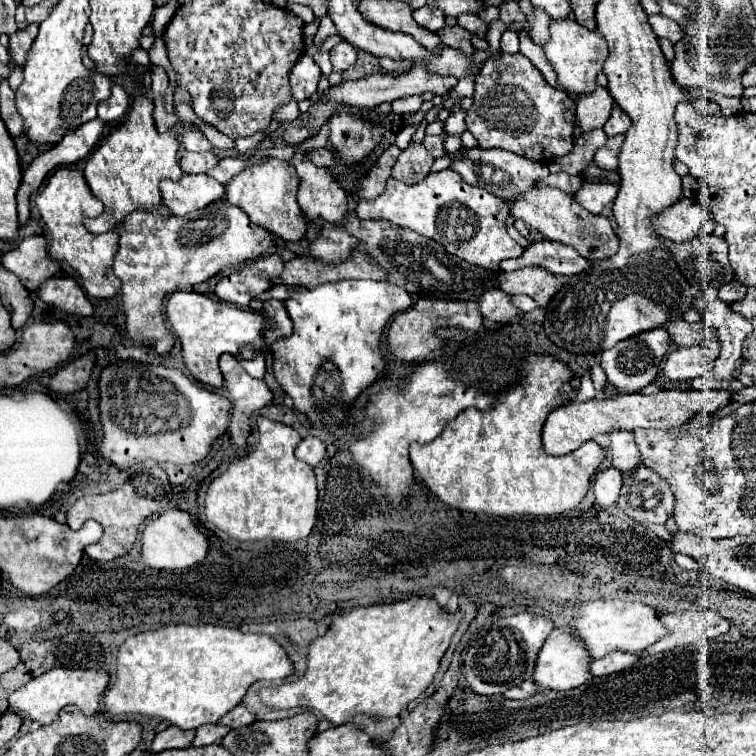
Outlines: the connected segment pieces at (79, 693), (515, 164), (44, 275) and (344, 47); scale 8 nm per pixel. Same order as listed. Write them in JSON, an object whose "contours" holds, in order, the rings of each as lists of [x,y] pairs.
{"contours":[[[[51,668],[49,672],[33,678],[23,688],[15,690],[9,696],[9,706],[23,718],[31,718],[39,724],[51,724],[57,718],[59,710],[67,704],[77,704],[83,710],[83,714],[93,716],[99,710],[99,696],[107,688],[107,684],[109,672],[105,672],[103,668]]],[[[463,148],[461,154],[457,156],[457,160],[453,162],[451,170],[459,172],[465,182],[471,182],[471,184],[495,194],[497,198],[503,198],[503,200],[509,200],[509,202],[521,198],[539,180],[549,176],[547,164],[531,162],[531,160],[517,156],[517,154],[511,154],[507,150],[483,150],[483,148],[471,148],[471,150]]],[[[45,236],[25,238],[19,248],[1,256],[7,270],[15,272],[27,290],[37,290],[43,280],[53,278],[61,272],[61,264],[51,260],[47,254]]],[[[343,40],[343,42],[339,42],[339,44],[329,52],[329,58],[331,58],[333,71],[342,73],[355,64],[357,60],[357,50],[349,42]]]]}

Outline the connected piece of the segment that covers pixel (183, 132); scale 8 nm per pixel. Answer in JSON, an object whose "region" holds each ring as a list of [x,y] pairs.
{"region":[[[177,124],[175,128],[177,128],[177,132],[179,132],[181,144],[183,144],[187,150],[191,150],[191,152],[209,152],[209,150],[213,150],[213,144],[201,134],[199,128],[187,130],[187,128],[181,126],[181,124]]]}

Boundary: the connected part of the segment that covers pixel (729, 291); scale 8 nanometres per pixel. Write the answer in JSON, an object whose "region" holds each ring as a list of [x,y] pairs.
{"region":[[[729,282],[729,284],[725,284],[725,286],[721,286],[719,288],[719,298],[723,300],[723,302],[727,302],[727,304],[731,304],[731,302],[737,302],[739,298],[743,298],[743,294],[747,292],[747,288],[741,284],[741,282]]]}

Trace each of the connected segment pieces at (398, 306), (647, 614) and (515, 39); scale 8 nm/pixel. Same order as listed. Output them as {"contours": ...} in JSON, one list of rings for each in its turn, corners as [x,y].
{"contours":[[[[343,280],[327,282],[313,290],[301,290],[293,300],[287,300],[287,312],[293,320],[293,334],[271,344],[273,374],[287,396],[293,398],[297,412],[301,412],[311,426],[335,436],[359,436],[361,432],[351,426],[351,410],[359,394],[381,380],[387,372],[387,360],[381,356],[381,336],[393,314],[399,314],[411,306],[411,296],[391,284],[373,280]]],[[[595,600],[579,606],[579,614],[571,620],[571,628],[581,636],[591,658],[603,658],[609,652],[641,654],[645,648],[661,640],[669,630],[661,624],[655,608],[641,602]]],[[[505,30],[503,32],[503,36],[501,36],[501,50],[509,52],[509,54],[519,52],[519,36],[517,36],[517,32],[513,32],[513,30]]]]}

